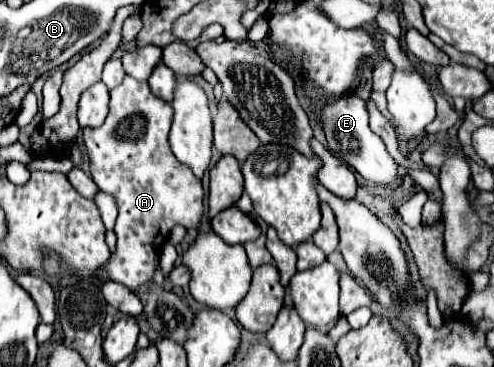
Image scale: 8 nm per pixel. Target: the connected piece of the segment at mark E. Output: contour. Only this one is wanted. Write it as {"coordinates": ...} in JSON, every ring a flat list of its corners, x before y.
{"coordinates":[[343,95,333,103,327,103,321,113,321,123,327,137,327,147,335,151,339,159,343,159,349,167,353,167,363,179,383,185,383,187,399,187,403,181,399,177,399,165,387,153,385,143,369,129,365,101,357,95]]}

